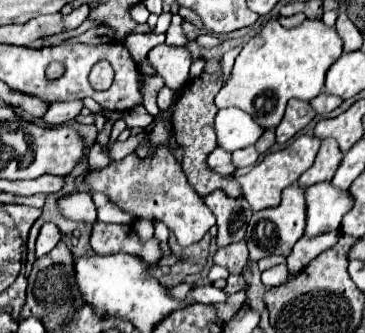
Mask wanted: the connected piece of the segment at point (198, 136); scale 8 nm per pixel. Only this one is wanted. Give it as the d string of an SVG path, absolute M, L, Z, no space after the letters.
M210 61L204 67L204 73L194 79L188 89L182 93L182 97L178 99L176 107L174 107L174 127L176 127L176 135L178 135L178 145L184 147L184 157L182 157L182 169L188 177L188 183L192 185L192 189L200 195L206 197L208 193L222 189L230 195L240 195L240 189L234 181L230 181L228 177L220 177L214 171L208 169L206 165L206 155L210 151L214 151L216 145L216 133L214 133L214 117L218 113L218 107L214 105L214 97L220 91L220 87L224 85L222 81L216 81L214 75L220 67L220 61Z

